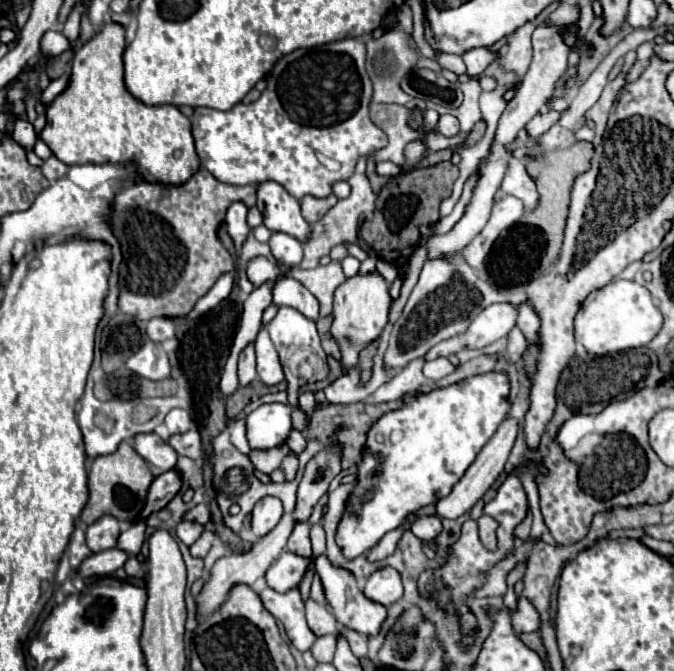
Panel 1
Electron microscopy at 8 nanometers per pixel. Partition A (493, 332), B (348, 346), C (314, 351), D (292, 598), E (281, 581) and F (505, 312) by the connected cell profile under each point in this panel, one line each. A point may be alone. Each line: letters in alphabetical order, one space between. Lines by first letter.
A F
B
C
D
E

